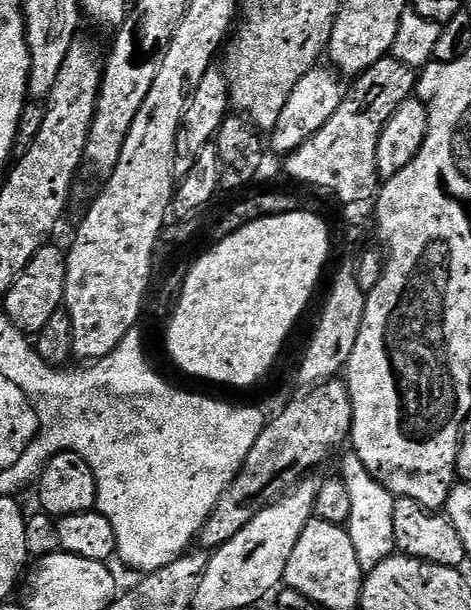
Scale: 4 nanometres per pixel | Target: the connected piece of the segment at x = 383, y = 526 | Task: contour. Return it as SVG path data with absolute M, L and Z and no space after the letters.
M347 452L342 465L338 468L340 478L346 481L346 490L350 493L350 517L347 529L350 541L354 541L354 553L358 553L358 565L367 573L373 571L382 561L392 558L396 551L394 541L394 505L397 496L394 496L382 486L379 481L362 465L356 452Z

